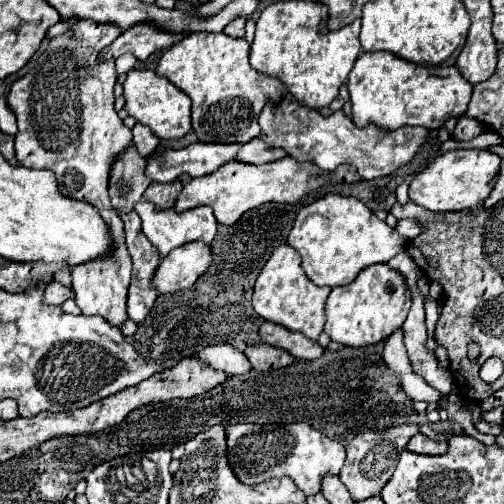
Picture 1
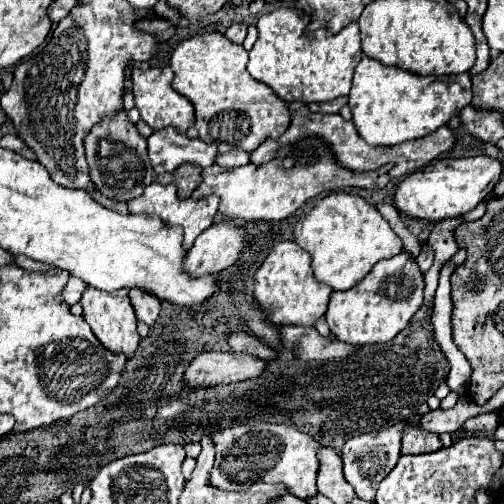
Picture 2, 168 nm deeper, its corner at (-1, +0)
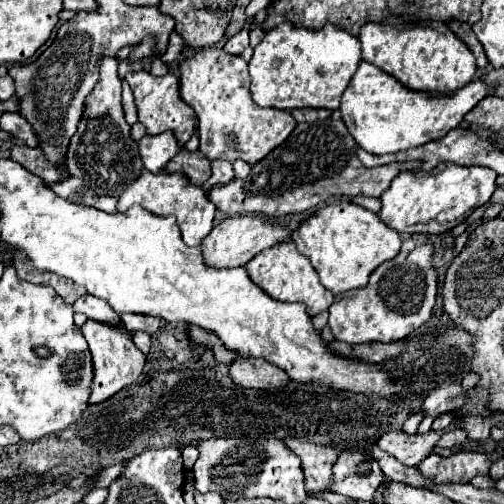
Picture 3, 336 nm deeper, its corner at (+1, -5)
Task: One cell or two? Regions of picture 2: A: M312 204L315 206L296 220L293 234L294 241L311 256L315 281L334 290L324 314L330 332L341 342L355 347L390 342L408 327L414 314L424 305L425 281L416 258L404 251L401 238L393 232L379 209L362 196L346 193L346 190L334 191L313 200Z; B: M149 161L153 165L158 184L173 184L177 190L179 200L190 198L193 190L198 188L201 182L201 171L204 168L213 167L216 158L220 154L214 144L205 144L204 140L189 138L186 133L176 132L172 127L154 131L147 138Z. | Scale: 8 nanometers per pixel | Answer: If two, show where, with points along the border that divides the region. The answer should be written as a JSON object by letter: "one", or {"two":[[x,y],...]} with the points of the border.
{"A":{"two":[[403,251],[392,257],[381,259],[351,287],[334,291]]},"B":{"two":[[201,169],[191,163],[185,163],[175,171],[156,175]]}}

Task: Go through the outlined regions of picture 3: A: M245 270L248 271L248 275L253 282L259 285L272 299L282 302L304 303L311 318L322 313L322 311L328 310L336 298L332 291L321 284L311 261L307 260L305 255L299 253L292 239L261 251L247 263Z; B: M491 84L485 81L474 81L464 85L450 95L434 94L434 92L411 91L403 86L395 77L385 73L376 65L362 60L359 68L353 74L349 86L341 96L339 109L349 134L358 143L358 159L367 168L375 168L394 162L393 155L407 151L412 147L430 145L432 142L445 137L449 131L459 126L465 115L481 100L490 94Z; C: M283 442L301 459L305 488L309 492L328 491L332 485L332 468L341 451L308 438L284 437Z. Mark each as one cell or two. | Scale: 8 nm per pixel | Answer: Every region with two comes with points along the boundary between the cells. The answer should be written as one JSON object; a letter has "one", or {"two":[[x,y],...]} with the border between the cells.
{"A":"one","B":{"two":[[358,148],[363,148],[373,154],[389,153],[392,155]]},"C":"one"}

